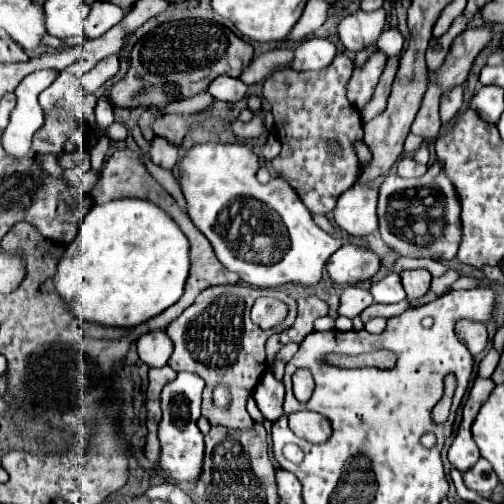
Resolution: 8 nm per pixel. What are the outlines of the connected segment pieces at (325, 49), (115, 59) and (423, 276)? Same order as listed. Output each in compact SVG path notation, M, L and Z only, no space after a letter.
M307 38L295 48L293 70L323 70L335 58L335 46L327 38Z
M113 54L105 60L101 60L91 72L83 74L79 80L79 86L87 92L97 92L117 74L117 70L119 70L119 54Z
M403 270L399 276L407 298L421 298L429 290L431 274L427 270Z

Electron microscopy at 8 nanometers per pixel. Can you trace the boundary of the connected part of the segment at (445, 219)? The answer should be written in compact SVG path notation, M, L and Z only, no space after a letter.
M439 162L429 166L421 178L401 178L389 174L379 188L379 232L383 242L407 258L451 260L461 244L459 198L453 184L443 174Z

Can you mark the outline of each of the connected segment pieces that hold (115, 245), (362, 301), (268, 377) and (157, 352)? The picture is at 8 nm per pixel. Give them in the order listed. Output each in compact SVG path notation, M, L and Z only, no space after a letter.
M121 198L121 200L107 202L107 204L95 204L89 210L89 214L79 224L79 232L77 232L75 240L67 246L65 256L59 260L57 272L53 276L53 282L55 282L55 288L57 288L59 296L71 306L71 310L75 312L75 316L79 316L81 320L99 322L99 324L105 324L105 326L135 326L135 324L141 324L141 322L145 322L145 320L161 314L165 308L169 308L171 304L175 304L181 298L181 294L183 294L183 284L185 284L187 274L189 274L189 240L181 232L181 228L177 226L177 222L171 220L169 214L165 214L165 210L161 210L153 202L139 200L139 198Z
M347 286L341 292L341 306L339 306L339 314L347 316L347 318L355 318L361 314L361 310L365 310L369 304L373 302L369 290L357 288L357 286Z
M267 370L261 376L261 382L257 384L257 388L253 390L253 398L261 410L261 414L265 416L265 420L279 420L283 414L283 382L273 378L273 374Z
M153 330L137 340L137 352L149 368L161 368L171 358L173 344L163 330Z

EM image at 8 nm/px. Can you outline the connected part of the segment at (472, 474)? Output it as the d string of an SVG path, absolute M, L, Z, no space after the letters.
M479 458L479 462L473 468L463 472L463 482L467 488L471 488L479 494L489 494L499 484L497 474L493 474L493 466L489 466L489 462L485 462L485 458Z

